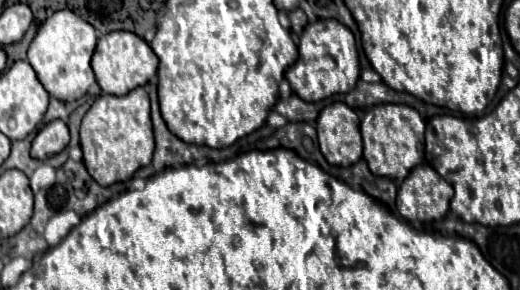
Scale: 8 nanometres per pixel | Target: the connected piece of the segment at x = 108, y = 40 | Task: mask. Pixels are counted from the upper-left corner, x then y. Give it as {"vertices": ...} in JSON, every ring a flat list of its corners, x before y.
{"vertices":[[110,32,102,36,96,44,92,56,92,70,96,74,96,82,106,94,122,96,138,86,144,86,156,76,158,70,158,56,152,52,148,42,138,38,132,32]]}

